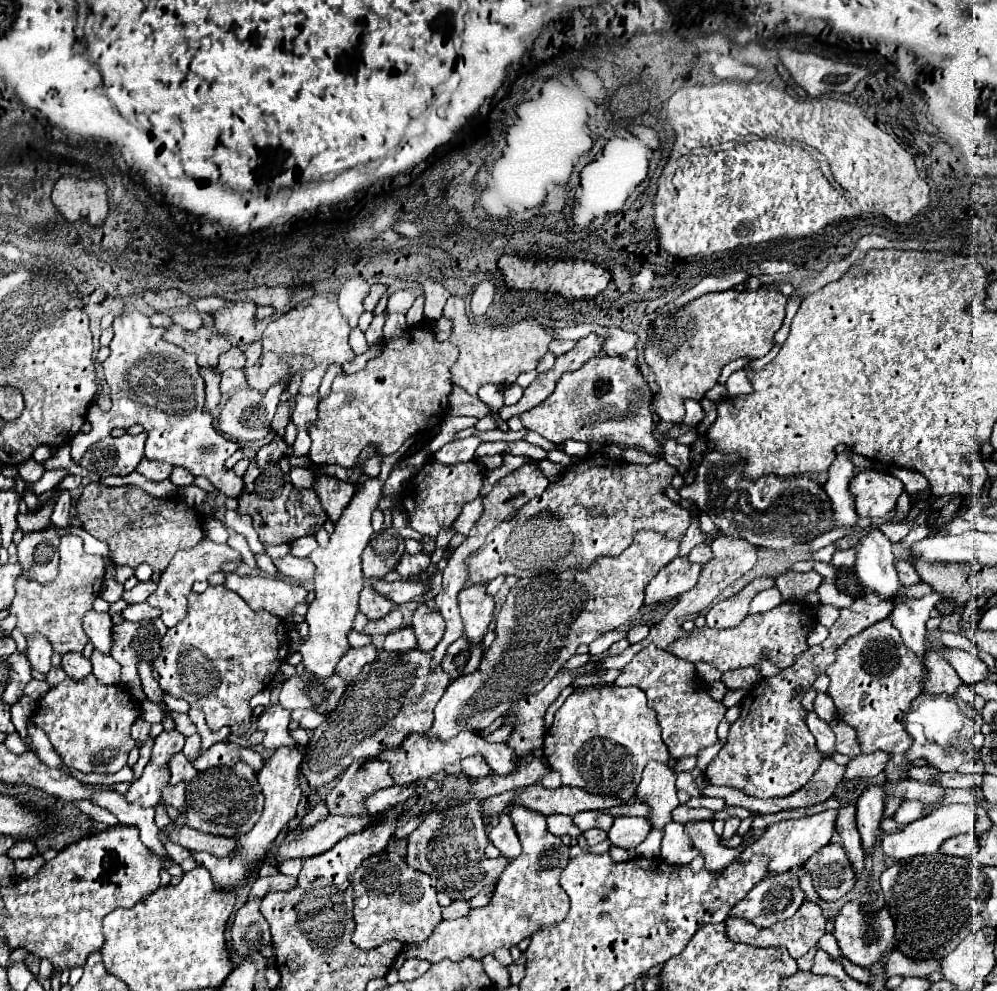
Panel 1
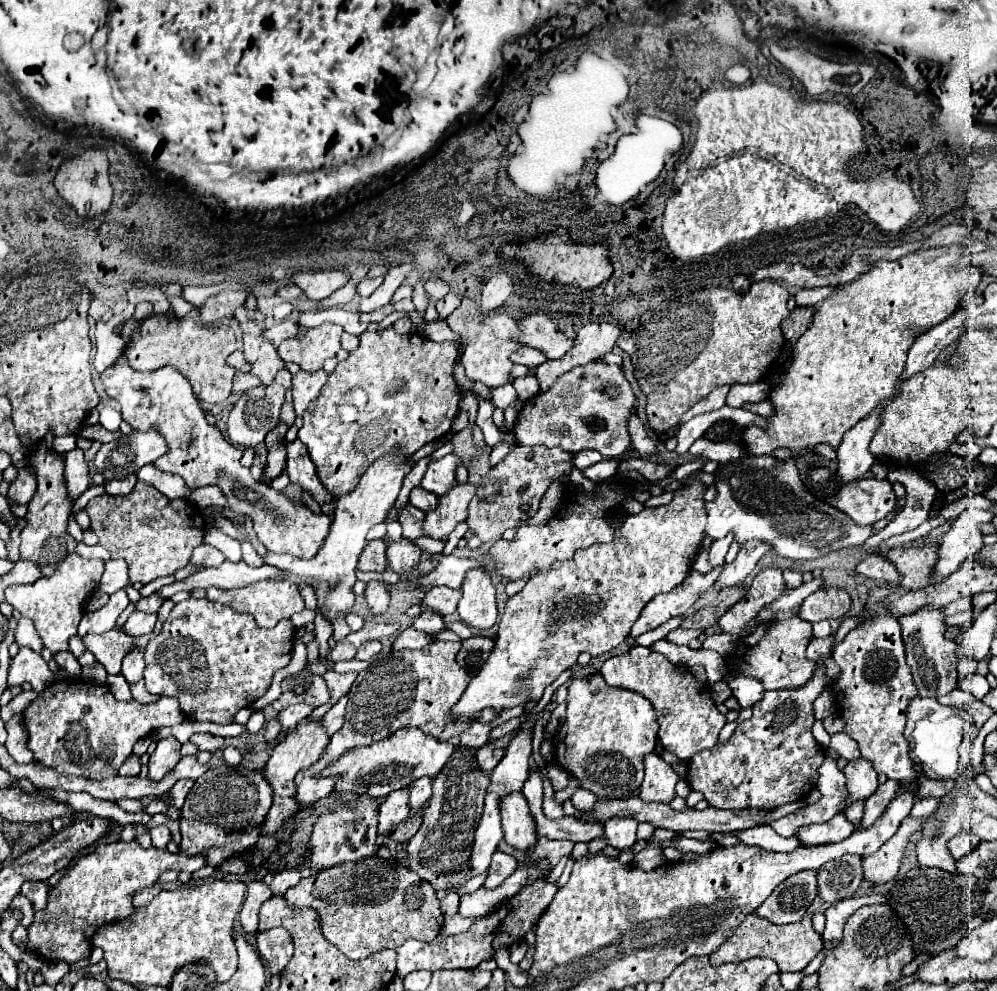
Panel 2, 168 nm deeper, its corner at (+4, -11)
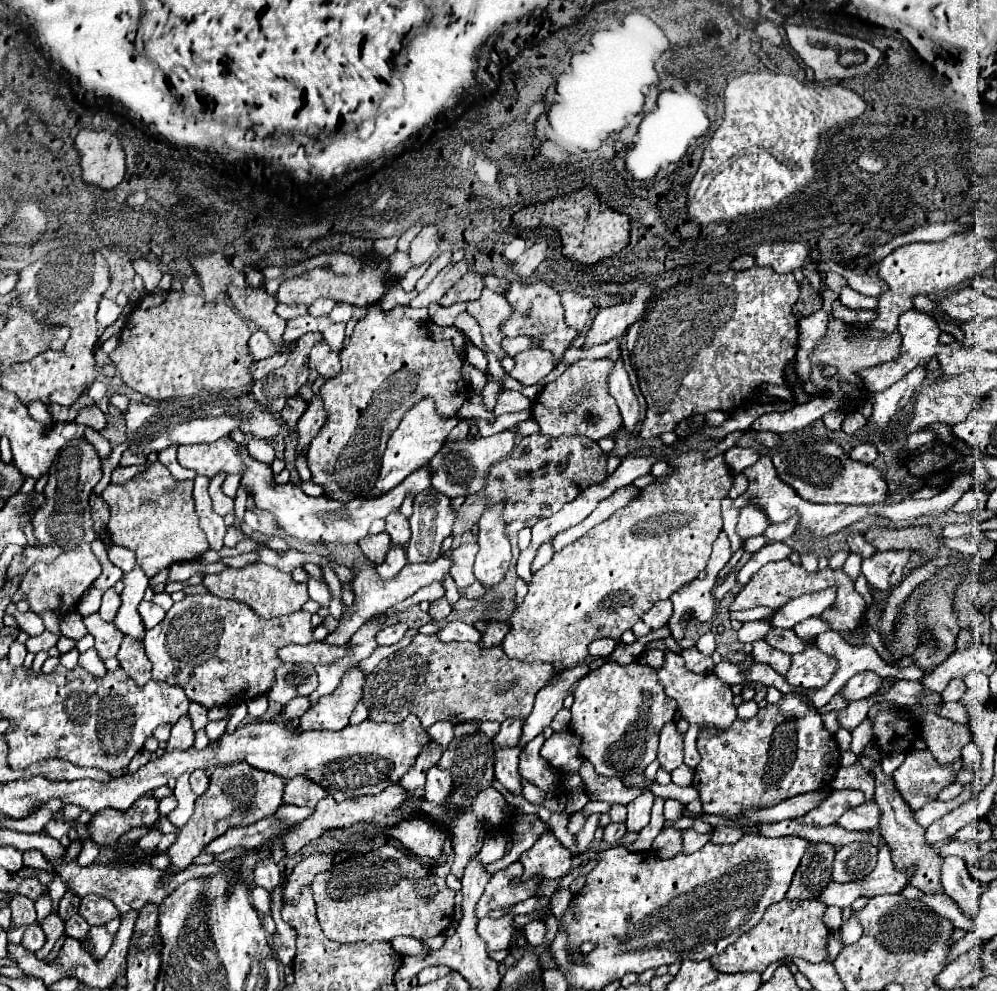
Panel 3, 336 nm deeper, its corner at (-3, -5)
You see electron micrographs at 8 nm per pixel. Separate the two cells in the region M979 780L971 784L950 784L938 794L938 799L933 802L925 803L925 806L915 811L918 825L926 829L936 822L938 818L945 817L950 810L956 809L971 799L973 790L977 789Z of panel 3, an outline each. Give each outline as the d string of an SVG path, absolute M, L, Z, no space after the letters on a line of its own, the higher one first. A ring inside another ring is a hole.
M979 780L973 781L971 784L964 784L964 790L961 794L950 801L939 801L938 799L933 802L925 803L925 806L915 811L914 818L916 818L918 825L926 829L936 822L938 818L945 817L950 810L956 809L965 802L971 799L973 790L977 789Z
M950 784L950 786L947 786L940 794L938 794L938 800L942 802L953 800L961 794L962 790L964 790L963 784Z

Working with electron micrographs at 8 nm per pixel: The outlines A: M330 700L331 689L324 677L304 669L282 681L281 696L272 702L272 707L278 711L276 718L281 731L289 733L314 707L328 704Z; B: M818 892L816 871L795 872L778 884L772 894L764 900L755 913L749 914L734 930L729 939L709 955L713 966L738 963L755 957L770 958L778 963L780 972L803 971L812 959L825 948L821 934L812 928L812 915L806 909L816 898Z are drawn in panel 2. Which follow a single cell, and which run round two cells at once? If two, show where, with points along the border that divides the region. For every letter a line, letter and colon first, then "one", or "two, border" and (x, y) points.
A: two, border (313, 707), (308, 703), (301, 702), (289, 705), (278, 712)
B: two, border (755, 913), (778, 925), (796, 921), (806, 914)

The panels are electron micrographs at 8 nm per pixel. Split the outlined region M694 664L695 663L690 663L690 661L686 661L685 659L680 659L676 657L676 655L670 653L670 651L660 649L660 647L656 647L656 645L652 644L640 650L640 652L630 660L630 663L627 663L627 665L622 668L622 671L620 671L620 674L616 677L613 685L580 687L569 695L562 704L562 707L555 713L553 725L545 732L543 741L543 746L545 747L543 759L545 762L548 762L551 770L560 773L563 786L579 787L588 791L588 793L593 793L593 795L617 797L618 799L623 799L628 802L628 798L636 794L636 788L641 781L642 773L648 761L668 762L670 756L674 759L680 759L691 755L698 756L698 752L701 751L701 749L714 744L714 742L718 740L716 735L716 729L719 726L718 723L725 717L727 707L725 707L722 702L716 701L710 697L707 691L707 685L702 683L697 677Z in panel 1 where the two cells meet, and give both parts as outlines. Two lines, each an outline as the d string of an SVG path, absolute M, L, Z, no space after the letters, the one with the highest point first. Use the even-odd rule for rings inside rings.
M652 644L640 650L614 681L618 686L636 686L646 693L648 706L657 713L662 740L674 759L698 756L701 749L714 744L718 740L718 723L727 711L722 702L710 697L707 685L697 677L694 664Z
M636 686L580 687L566 698L553 721L552 727L545 732L543 759L551 770L560 773L563 786L579 787L593 795L617 797L628 802L628 798L636 794L648 761L668 762L670 759L657 713L648 706L646 693Z

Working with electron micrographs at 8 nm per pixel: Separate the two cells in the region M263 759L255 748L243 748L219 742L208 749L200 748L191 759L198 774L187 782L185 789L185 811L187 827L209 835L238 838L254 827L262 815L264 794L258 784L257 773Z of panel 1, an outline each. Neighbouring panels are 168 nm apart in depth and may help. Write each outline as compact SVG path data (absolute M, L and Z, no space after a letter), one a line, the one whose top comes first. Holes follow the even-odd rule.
M219 742L208 749L200 748L191 764L198 772L219 766L234 766L236 762L247 763L259 773L263 766L263 759L255 748L243 748L234 744Z
M247 763L219 766L198 772L187 782L185 811L187 827L209 835L238 838L254 827L262 815L264 794L258 784L257 773Z

